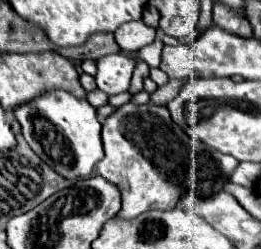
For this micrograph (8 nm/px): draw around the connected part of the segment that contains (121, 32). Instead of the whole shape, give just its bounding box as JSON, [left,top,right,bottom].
[115,20,155,52]

